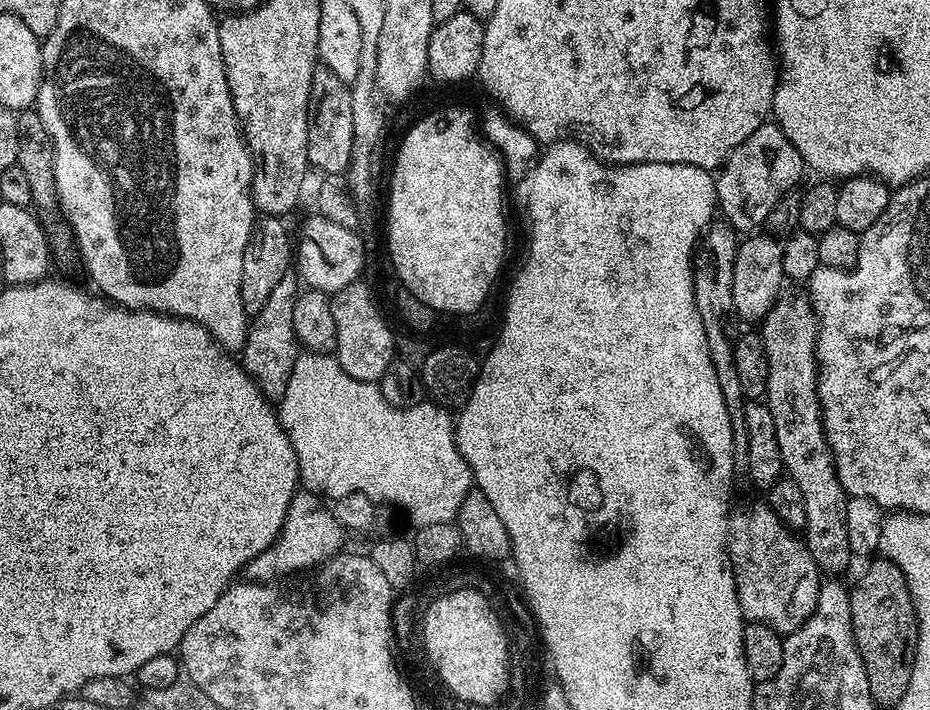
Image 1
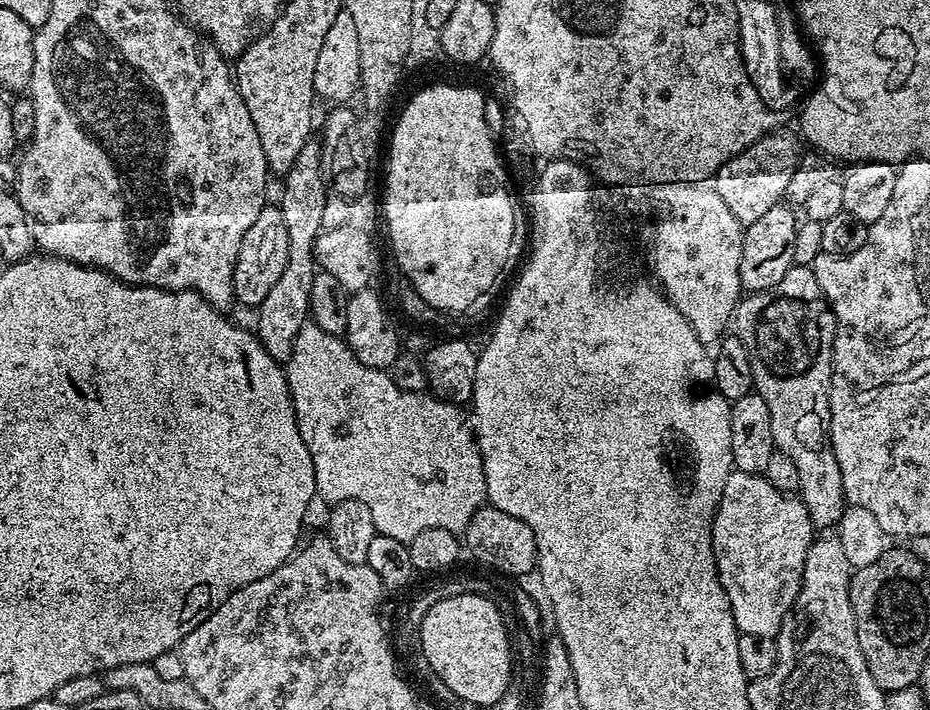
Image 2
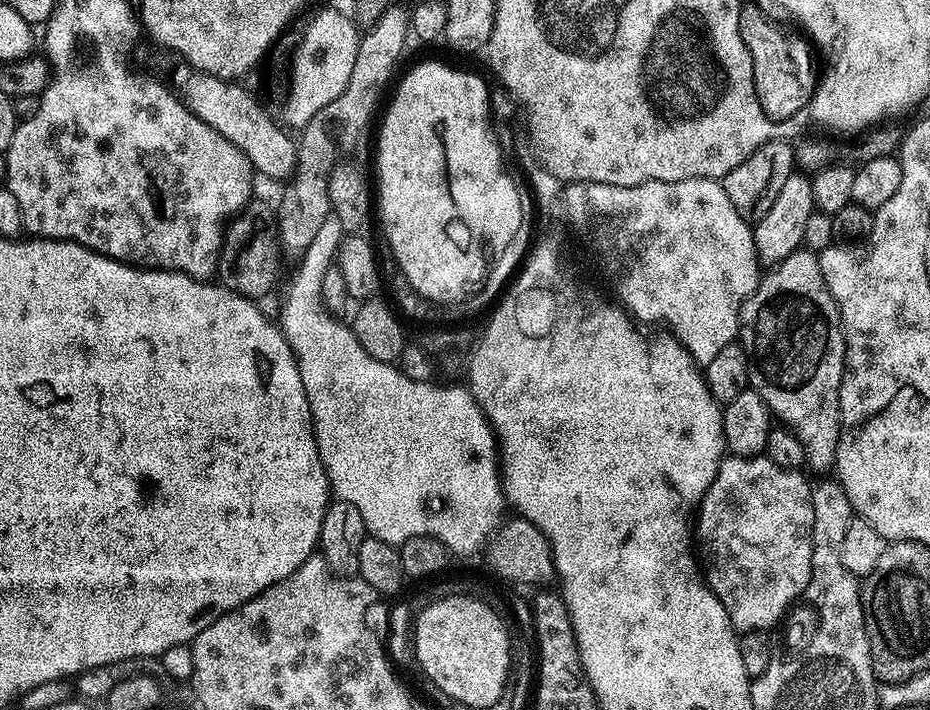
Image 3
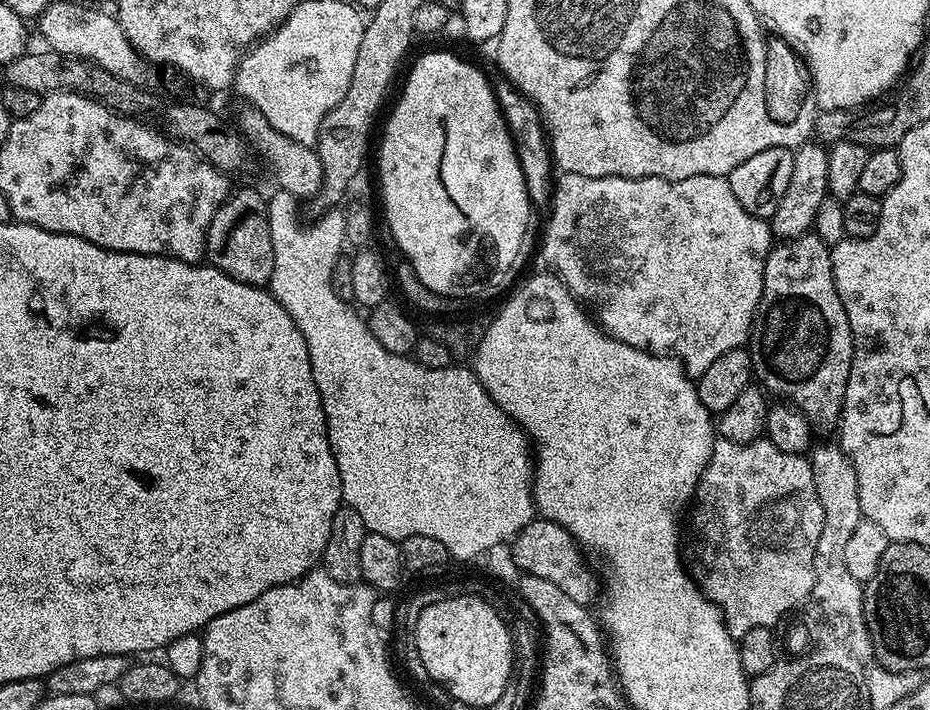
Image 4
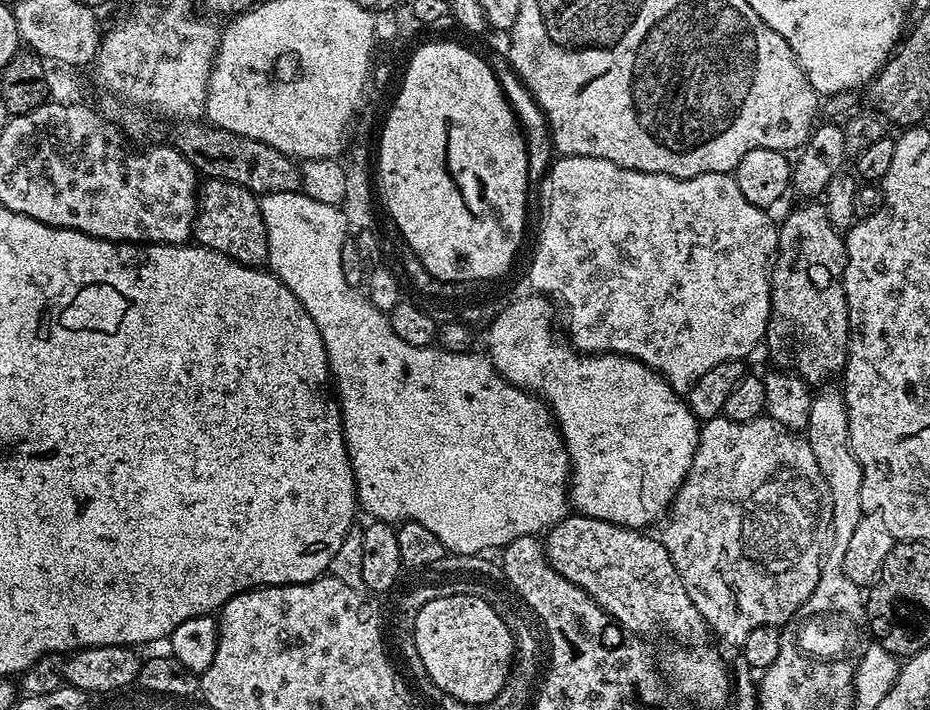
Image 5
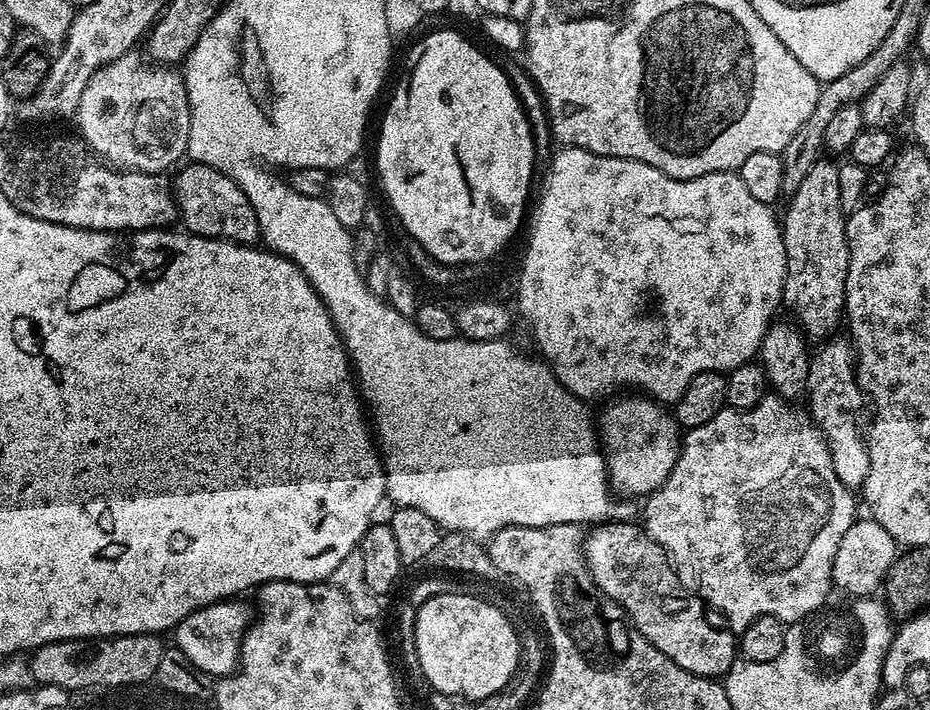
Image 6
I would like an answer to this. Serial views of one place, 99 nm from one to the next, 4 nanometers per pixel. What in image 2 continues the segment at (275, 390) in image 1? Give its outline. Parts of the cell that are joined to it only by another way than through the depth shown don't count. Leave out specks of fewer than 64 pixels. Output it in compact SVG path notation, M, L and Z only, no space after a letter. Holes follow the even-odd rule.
M310 138L298 150L298 158L290 170L282 176L284 189L280 192L278 207L282 214L282 222L286 222L286 267L274 282L274 287L266 293L266 298L258 305L260 312L256 316L254 331L259 338L261 346L279 364L287 363L293 353L294 342L298 338L298 330L309 319L308 299L310 298L310 285L314 282L318 271L316 266L316 240L321 232L322 209L326 206L329 191L324 186L322 170L320 169L320 142L319 139Z

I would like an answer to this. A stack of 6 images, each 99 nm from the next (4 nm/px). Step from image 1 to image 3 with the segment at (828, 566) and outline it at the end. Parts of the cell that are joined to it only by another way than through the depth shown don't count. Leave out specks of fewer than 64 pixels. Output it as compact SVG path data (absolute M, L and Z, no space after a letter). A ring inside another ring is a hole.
M801 246L797 248L794 254L790 254L790 258L786 258L781 264L775 265L771 269L772 272L761 279L760 284L754 290L754 294L750 294L750 298L740 307L740 334L738 342L743 346L744 352L748 355L748 383L751 391L757 392L762 398L762 402L766 402L766 406L772 411L773 417L789 432L794 434L794 438L798 438L798 442L802 444L802 454L804 455L804 463L810 469L816 472L826 472L828 474L833 471L836 462L836 451L838 450L838 442L840 441L840 383L844 377L844 329L840 322L840 311L836 305L836 300L830 294L830 290L826 286L826 282L822 278L822 270L820 269L820 258L817 253L809 251L808 248Z

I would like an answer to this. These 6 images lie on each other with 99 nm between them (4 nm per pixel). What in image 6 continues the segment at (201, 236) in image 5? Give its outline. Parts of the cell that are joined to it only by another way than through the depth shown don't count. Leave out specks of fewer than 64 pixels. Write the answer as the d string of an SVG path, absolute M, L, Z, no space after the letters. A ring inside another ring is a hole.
M195 162L185 163L176 174L174 195L178 220L185 224L181 225L191 235L209 236L212 240L228 240L231 244L249 246L260 240L260 223L254 214L254 206L250 206L250 198L246 198L243 190L230 177L210 166Z

